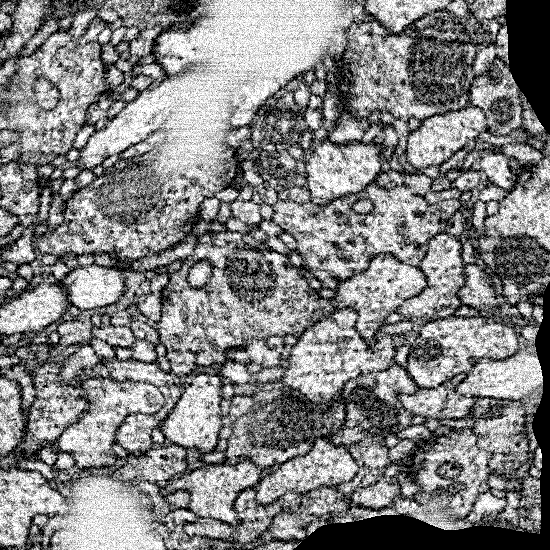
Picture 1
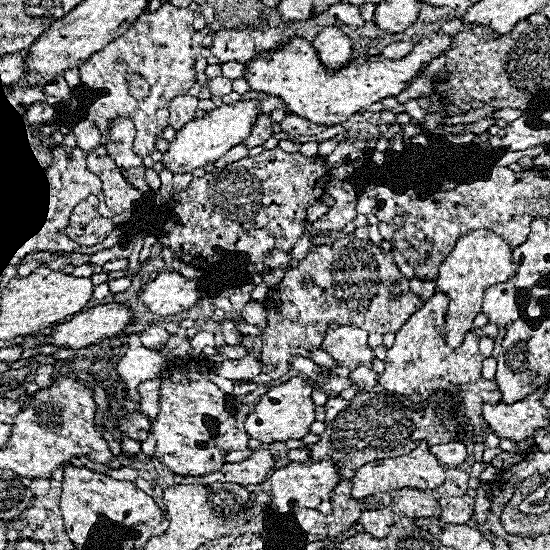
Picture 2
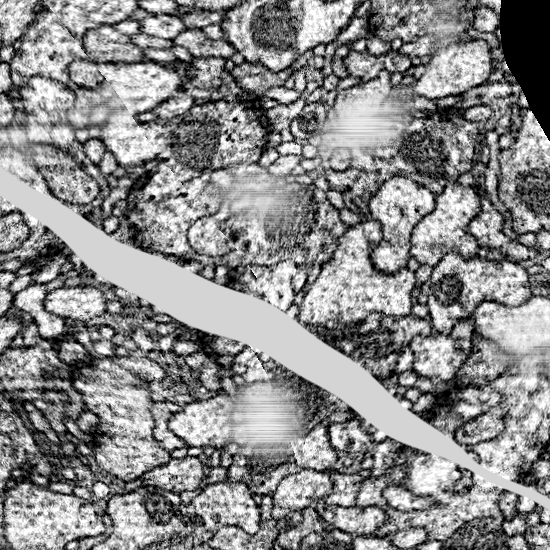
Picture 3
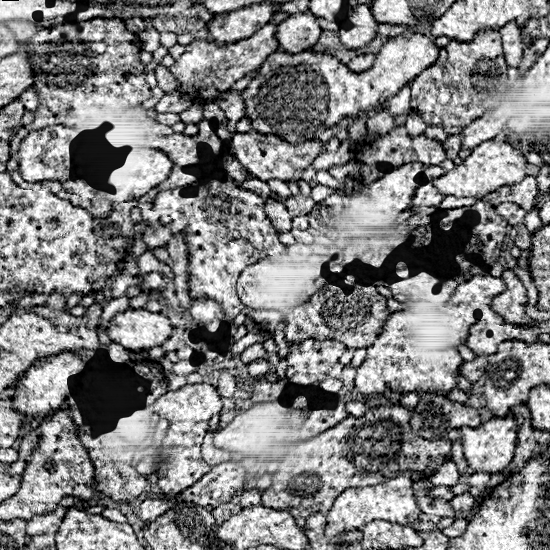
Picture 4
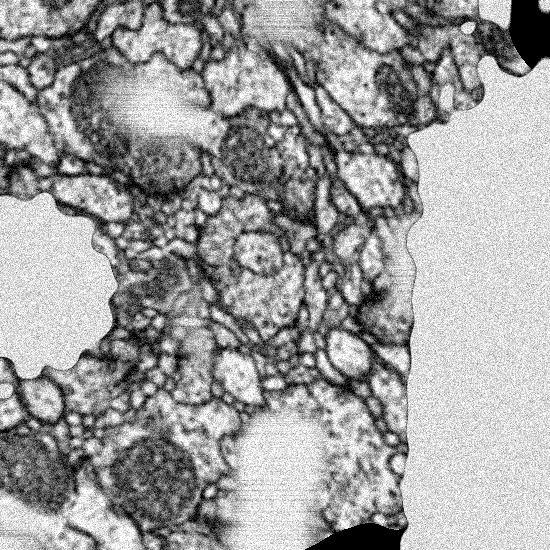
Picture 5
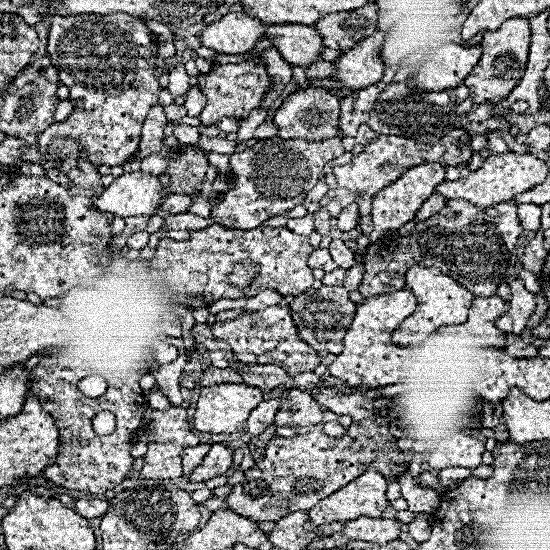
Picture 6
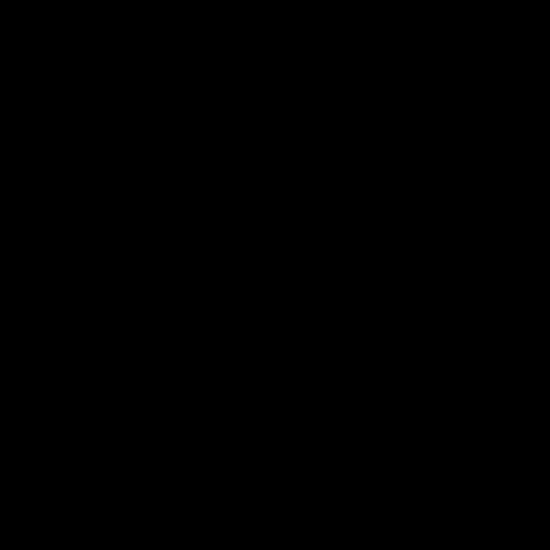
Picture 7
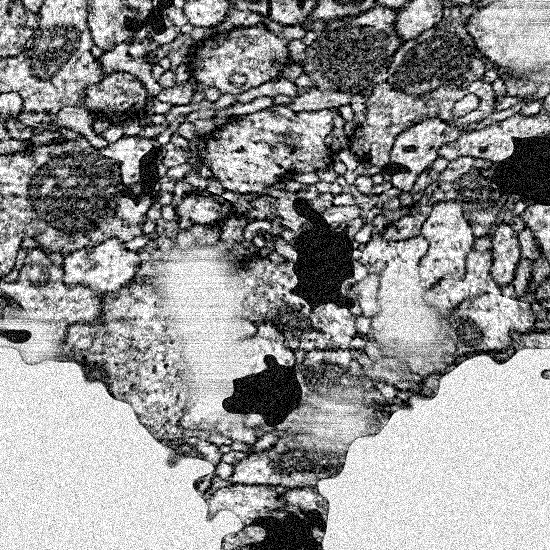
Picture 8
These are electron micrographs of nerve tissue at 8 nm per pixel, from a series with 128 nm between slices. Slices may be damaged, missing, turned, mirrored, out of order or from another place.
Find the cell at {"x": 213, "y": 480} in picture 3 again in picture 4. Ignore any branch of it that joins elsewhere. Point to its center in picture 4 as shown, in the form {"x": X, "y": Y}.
{"x": 252, "y": 497}

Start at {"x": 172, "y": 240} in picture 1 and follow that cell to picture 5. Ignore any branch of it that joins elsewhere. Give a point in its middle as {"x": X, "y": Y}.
{"x": 270, "y": 304}

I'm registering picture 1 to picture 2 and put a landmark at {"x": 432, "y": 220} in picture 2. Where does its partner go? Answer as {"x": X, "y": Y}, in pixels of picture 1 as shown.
{"x": 340, "y": 238}

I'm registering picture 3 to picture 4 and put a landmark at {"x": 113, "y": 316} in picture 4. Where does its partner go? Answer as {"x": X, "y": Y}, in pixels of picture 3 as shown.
{"x": 41, "y": 290}

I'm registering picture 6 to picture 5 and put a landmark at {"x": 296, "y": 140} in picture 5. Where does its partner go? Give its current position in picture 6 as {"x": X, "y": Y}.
{"x": 301, "y": 369}

